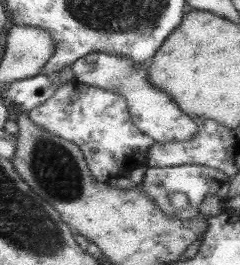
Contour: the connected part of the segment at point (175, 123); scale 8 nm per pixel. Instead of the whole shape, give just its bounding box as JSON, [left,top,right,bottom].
[72,53,199,144]

